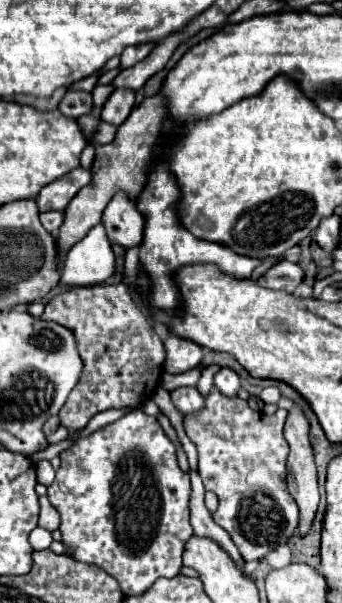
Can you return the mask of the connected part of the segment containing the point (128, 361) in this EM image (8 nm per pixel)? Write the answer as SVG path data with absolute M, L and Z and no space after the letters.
M122 282L68 288L48 300L40 318L66 326L72 334L76 328L78 352L84 362L76 394L72 390L66 404L58 412L60 426L68 430L68 438L84 430L94 414L108 408L142 404L158 388L166 360L164 342L152 330Z

